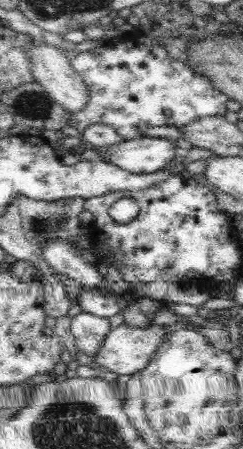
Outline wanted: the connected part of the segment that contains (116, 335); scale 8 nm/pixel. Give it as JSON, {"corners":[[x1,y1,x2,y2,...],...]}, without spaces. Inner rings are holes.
{"corners":[[125,323,112,328,92,356,103,370,113,374,130,374,143,370,168,333,161,325,131,328]]}

